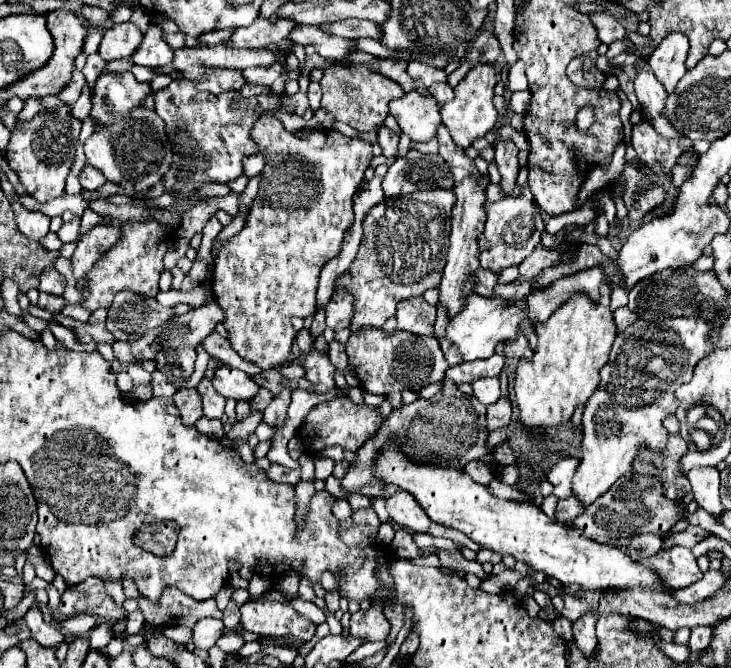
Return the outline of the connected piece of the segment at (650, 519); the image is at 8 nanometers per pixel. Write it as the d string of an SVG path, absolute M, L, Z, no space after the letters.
M638 475L634 485L628 485L628 479L618 479L602 499L596 499L582 515L578 515L572 525L584 531L594 541L612 541L618 537L634 537L642 533L668 533L672 525L680 519L678 515L686 513L684 507L678 507L676 501L666 501L662 495L662 485L656 477Z

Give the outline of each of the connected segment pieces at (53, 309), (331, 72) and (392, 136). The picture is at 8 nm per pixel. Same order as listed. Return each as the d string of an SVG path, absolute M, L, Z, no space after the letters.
M40 293L40 299L38 299L38 307L50 311L50 313L60 313L64 307L66 307L66 301L64 297L58 297L58 295L50 295L50 293Z
M336 65L334 69L326 69L320 81L320 87L322 87L322 107L328 109L336 117L336 121L346 123L360 133L380 127L384 123L384 117L388 115L388 103L404 95L398 83L382 75L376 75L374 71L360 67L360 65L358 67L356 65Z
M380 127L378 129L378 143L380 143L380 147L382 147L386 157L396 157L396 153L398 153L398 139L400 139L400 135L396 131L392 131L388 127Z

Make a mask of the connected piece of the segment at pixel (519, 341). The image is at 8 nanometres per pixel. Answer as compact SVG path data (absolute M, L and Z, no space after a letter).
M518 335L516 339L512 341L506 341L506 343L500 343L496 347L496 353L508 357L508 359L520 359L520 357L530 357L532 355L532 349L528 345L528 339L524 335Z

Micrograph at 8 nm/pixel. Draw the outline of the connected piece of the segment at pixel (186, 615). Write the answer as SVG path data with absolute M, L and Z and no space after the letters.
M166 587L162 591L162 597L154 603L146 597L138 597L138 607L146 617L148 625L154 627L166 627L166 625L184 625L194 627L202 617L222 617L222 613L216 609L214 599L206 601L194 601L176 587Z

